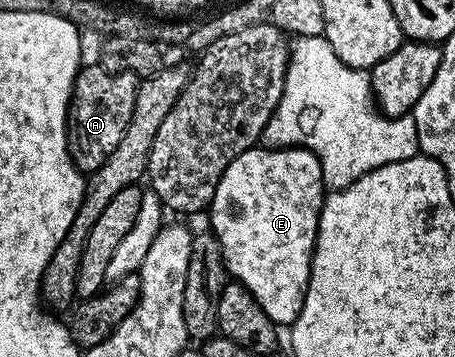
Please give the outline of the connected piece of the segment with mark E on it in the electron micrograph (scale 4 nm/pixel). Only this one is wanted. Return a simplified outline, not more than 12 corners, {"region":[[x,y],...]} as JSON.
{"region":[[254,146],[207,217],[278,326],[309,285],[326,195],[305,148]]}

